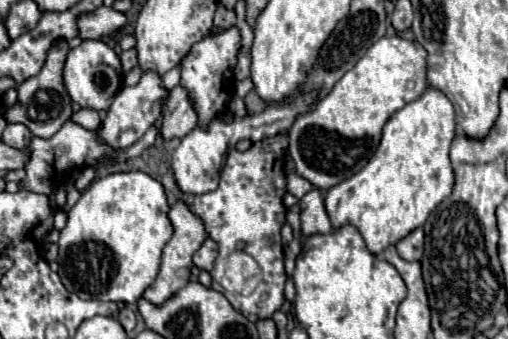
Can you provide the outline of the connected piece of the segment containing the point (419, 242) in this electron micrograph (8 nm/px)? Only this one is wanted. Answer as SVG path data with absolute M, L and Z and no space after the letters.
M418 227L410 235L406 235L402 241L396 243L398 255L406 261L420 261L424 253L424 231Z

